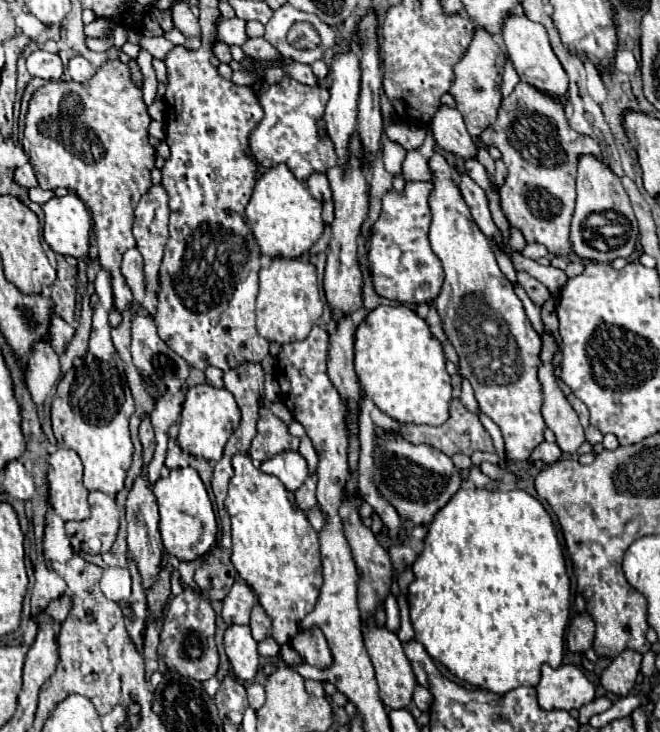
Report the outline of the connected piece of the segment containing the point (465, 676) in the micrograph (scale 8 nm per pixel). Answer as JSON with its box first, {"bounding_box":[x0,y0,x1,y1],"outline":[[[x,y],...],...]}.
{"bounding_box":[409,489,571,695],"outline":[[[459,489],[429,525],[425,549],[413,563],[413,573],[409,615],[415,639],[461,681],[503,695],[519,685],[535,687],[543,663],[561,665],[563,633],[571,611],[570,580],[553,521],[529,493]]]}

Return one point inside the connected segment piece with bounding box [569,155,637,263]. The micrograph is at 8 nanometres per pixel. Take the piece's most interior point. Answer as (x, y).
(597, 185)

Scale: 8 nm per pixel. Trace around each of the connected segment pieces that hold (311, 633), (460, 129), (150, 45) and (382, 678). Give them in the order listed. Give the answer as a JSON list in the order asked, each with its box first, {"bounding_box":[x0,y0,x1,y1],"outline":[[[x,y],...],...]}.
[{"bounding_box":[291,627,331,667],"outline":[[[311,627],[301,631],[295,639],[291,639],[291,645],[299,651],[299,655],[305,659],[305,663],[315,667],[329,667],[331,665],[331,653],[327,647],[327,641],[319,627]]]},{"bounding_box":[429,103,477,159],"outline":[[[441,103],[429,121],[429,129],[437,145],[441,145],[445,151],[451,151],[463,159],[475,157],[477,145],[469,137],[463,123],[463,115],[455,107]]]},{"bounding_box":[139,37,173,59],"outline":[[[153,37],[153,39],[141,39],[139,41],[141,47],[145,47],[153,57],[157,59],[163,59],[163,55],[173,47],[173,43],[165,37]]]},{"bounding_box":[363,617,415,707],"outline":[[[369,617],[363,629],[363,641],[365,641],[365,649],[371,657],[371,663],[375,667],[375,675],[377,675],[377,683],[379,683],[379,695],[381,701],[385,703],[385,707],[407,707],[411,705],[411,695],[413,695],[413,687],[415,687],[415,675],[411,669],[411,663],[407,661],[405,653],[403,653],[403,645],[399,641],[399,637],[389,631],[385,625],[377,627],[375,619]]]}]

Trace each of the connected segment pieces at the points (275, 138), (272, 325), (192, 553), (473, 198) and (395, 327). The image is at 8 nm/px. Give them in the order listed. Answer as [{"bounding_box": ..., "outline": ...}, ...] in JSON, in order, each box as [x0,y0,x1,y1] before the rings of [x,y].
[{"bounding_box":[249,77,337,181],"outline":[[[285,77],[281,83],[271,85],[259,97],[259,101],[265,111],[265,117],[249,135],[251,153],[259,165],[269,169],[269,167],[277,167],[279,163],[285,163],[299,181],[305,181],[307,175],[311,175],[311,171],[325,173],[329,167],[337,165],[333,143],[329,141],[329,137],[321,139],[315,125],[327,105],[325,87],[319,87],[319,85],[309,87],[309,85],[297,83],[291,77]]]},{"bounding_box":[257,257,323,345],"outline":[[[275,257],[269,267],[259,271],[257,333],[267,341],[277,341],[281,345],[305,339],[323,311],[317,289],[319,287],[317,287],[315,265],[311,265],[305,259]]]},{"bounding_box":[153,467,217,561],"outline":[[[183,467],[173,469],[169,477],[161,477],[153,493],[157,497],[159,505],[159,531],[163,537],[163,547],[167,553],[175,555],[179,561],[193,561],[197,557],[203,557],[217,537],[217,521],[215,513],[207,495],[207,489],[197,475],[195,469]]]},{"bounding_box":[457,169,501,245],"outline":[[[459,169],[459,183],[457,185],[459,185],[461,195],[463,195],[465,203],[469,205],[471,215],[473,215],[475,223],[479,225],[479,229],[489,239],[495,239],[501,245],[501,239],[497,235],[497,227],[495,227],[495,223],[491,223],[491,213],[489,213],[489,207],[487,207],[487,197],[483,195],[483,189],[463,169]]]},{"bounding_box":[355,305,451,425],"outline":[[[379,305],[375,307],[373,311],[367,313],[367,317],[361,321],[361,325],[357,327],[357,333],[355,333],[355,371],[357,371],[357,377],[361,381],[361,387],[365,391],[365,395],[383,411],[387,413],[391,419],[399,421],[399,423],[417,423],[417,425],[443,425],[447,419],[449,419],[449,403],[451,403],[451,381],[449,381],[449,373],[445,369],[445,353],[443,353],[443,347],[439,343],[439,339],[431,333],[429,329],[429,323],[425,319],[421,319],[415,311],[411,311],[409,307],[405,305]]]}]

